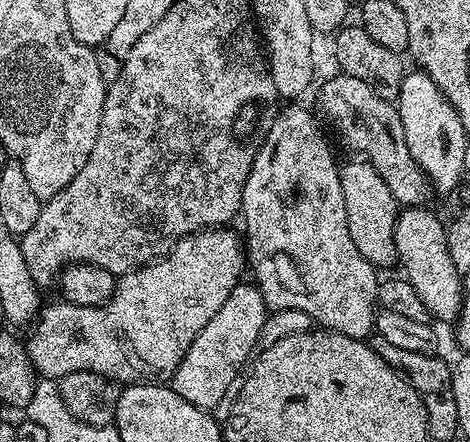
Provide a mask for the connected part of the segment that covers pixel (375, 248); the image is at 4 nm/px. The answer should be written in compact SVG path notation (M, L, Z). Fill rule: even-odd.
M366 159L342 162L339 165L341 195L345 195L345 219L349 223L349 235L353 235L353 244L369 264L376 270L384 271L397 261L395 252L395 224L401 212L401 206L395 200L393 191L385 187L385 179Z

